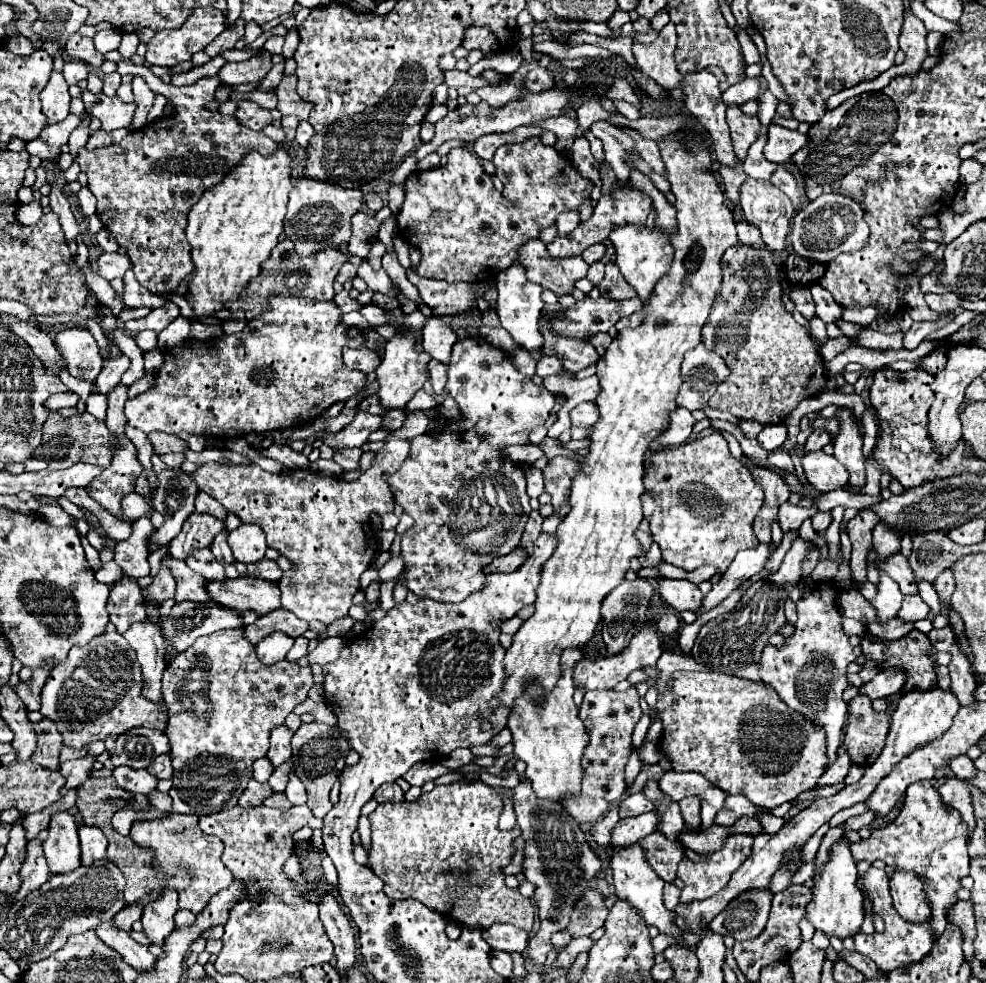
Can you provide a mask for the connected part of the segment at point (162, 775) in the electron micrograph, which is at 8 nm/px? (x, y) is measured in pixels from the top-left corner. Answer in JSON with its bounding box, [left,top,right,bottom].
[149,755,173,779]

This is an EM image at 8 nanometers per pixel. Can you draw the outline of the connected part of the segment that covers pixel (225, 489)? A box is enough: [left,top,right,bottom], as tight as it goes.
[193,435,409,625]

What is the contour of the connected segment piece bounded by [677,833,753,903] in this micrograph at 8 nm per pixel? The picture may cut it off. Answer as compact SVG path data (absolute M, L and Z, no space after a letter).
M739 833L739 835L729 835L725 839L723 849L719 849L715 853L707 853L703 861L691 861L689 857L683 857L681 863L679 863L679 871L677 871L677 877L685 883L685 887L681 891L681 903L689 903L689 901L697 901L697 899L707 899L707 897L715 895L717 891L721 891L729 883L729 877L749 857L751 847L753 847L753 835Z

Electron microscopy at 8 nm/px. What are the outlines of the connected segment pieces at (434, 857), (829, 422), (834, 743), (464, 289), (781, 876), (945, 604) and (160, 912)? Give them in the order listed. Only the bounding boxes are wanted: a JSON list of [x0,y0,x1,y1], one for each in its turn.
[[369,781,537,931],[813,417,839,437],[759,583,857,763],[407,271,475,315],[769,871,791,893],[927,569,955,621],[141,889,177,945]]

